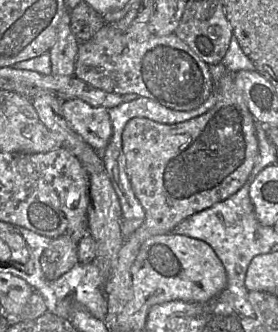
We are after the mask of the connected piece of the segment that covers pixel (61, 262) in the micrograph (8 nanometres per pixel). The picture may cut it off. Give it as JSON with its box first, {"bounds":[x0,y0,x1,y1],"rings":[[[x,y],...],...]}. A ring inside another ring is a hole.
{"bounds":[40,234,78,280],"rings":[[[63,234],[53,238],[40,257],[44,276],[55,280],[78,263],[78,244]]]}

